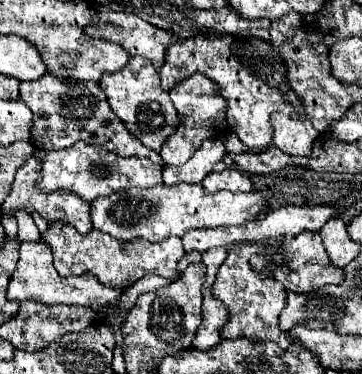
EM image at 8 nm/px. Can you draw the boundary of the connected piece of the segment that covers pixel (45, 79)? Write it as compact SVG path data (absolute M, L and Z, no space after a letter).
M45 73L35 81L21 83L21 99L33 111L31 143L37 149L67 149L83 139L91 145L107 147L121 157L147 157L155 163L163 163L155 151L139 145L139 141L131 137L131 133L127 133L119 117L111 113L111 107L107 105L107 95L103 93L103 89L99 89L99 83L95 81L67 81Z

